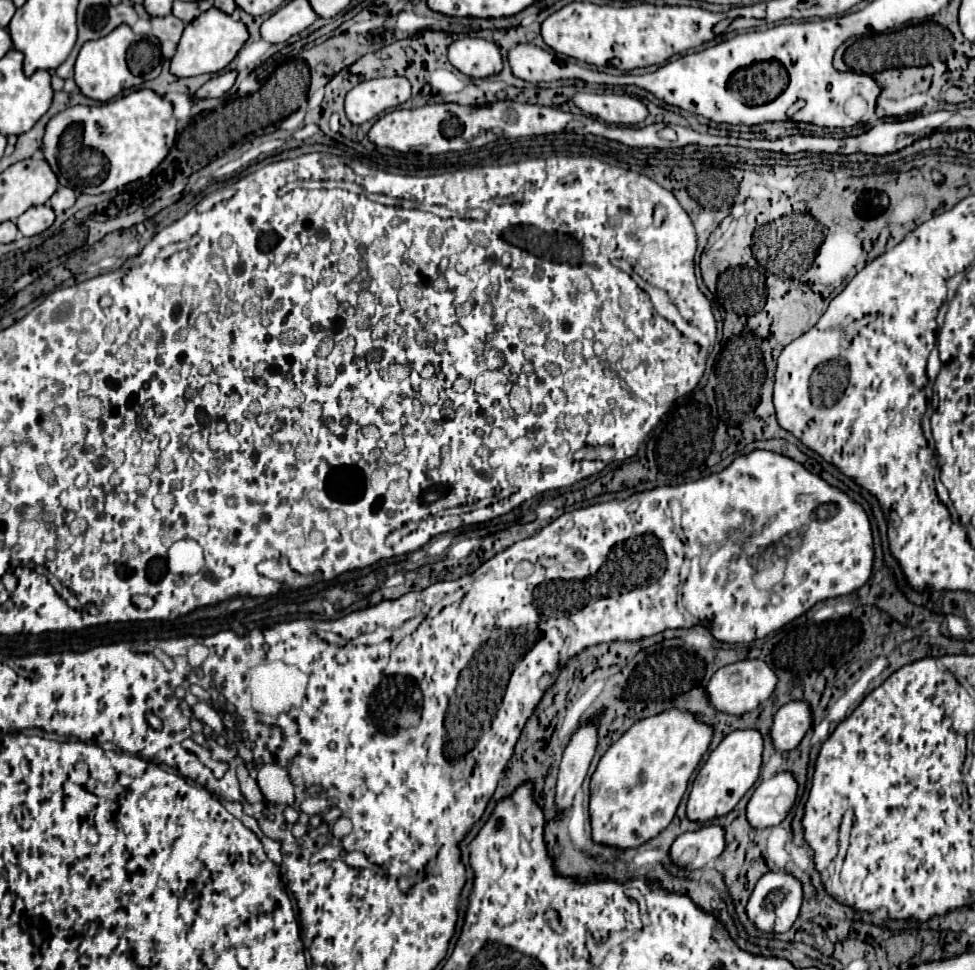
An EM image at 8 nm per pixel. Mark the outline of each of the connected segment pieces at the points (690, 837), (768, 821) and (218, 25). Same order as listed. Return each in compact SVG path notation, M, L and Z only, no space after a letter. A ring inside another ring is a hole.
M704 826L698 832L678 836L670 846L670 860L684 870L698 870L716 860L724 850L724 830L720 826Z
M780 772L770 780L762 780L746 806L746 818L750 826L778 826L794 806L796 792L798 784L790 772Z
M210 8L184 28L182 40L178 42L176 54L170 62L170 72L178 78L220 72L234 60L234 56L238 54L238 50L246 40L248 40L248 30L240 20L236 22L218 8Z

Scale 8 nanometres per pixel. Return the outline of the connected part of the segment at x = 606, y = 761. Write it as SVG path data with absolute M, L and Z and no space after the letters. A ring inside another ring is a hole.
M676 708L638 720L608 748L590 778L592 840L628 850L642 846L666 830L710 740L710 726L702 724L694 714Z

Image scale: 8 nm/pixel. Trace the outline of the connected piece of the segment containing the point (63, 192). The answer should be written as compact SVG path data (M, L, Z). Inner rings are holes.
M58 188L58 190L54 192L54 196L50 198L50 206L52 206L52 210L54 210L56 214L68 210L74 202L76 202L76 194L74 194L70 188Z

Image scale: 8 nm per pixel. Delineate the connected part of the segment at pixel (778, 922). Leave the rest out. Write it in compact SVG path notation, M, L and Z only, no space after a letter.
M768 872L764 874L758 884L754 886L754 892L750 894L750 900L746 904L746 914L750 922L760 930L760 932L774 932L782 934L792 928L798 910L802 904L802 888L800 882L786 872Z

